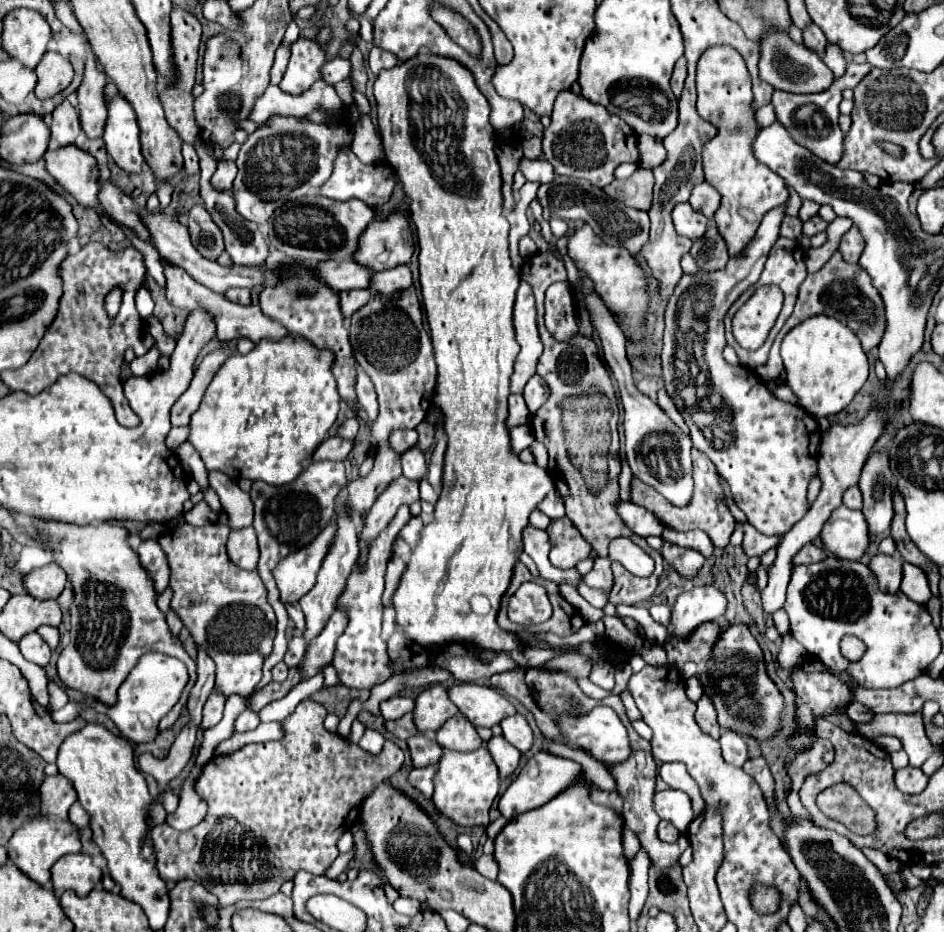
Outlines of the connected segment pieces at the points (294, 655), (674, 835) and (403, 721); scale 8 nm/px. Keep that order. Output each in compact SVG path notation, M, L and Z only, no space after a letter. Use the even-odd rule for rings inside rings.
M301 635L293 637L293 641L289 641L289 649L287 649L285 659L283 659L285 665L287 665L287 667L295 667L297 663L301 663L303 657L305 657L305 651L307 651L305 639L303 639Z
M661 821L659 823L659 839L665 843L673 843L679 839L679 831L669 821Z
M407 713L405 717L395 719L395 721L385 721L385 729L397 739L409 739L409 737L417 735L417 727L413 725L413 715L411 713Z

